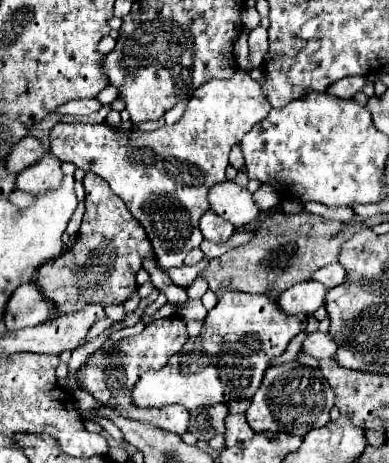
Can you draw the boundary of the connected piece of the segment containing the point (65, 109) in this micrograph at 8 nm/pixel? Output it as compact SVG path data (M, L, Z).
M95 98L93 100L71 100L71 102L61 104L55 110L55 114L59 114L59 116L87 116L97 110L101 110L101 104Z

